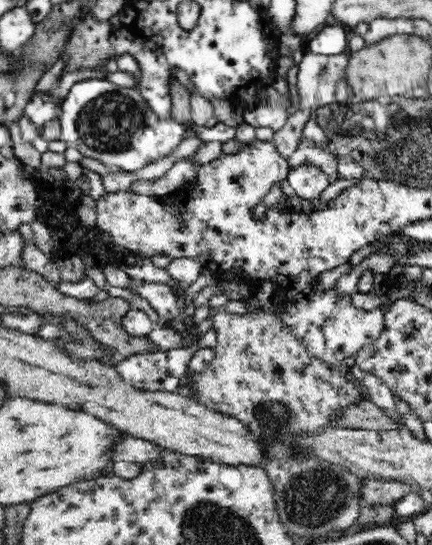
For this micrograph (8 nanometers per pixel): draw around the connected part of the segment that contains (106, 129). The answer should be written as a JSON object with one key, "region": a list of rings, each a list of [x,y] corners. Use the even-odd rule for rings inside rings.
{"region":[[[83,79],[75,83],[62,103],[58,120],[61,124],[61,140],[66,141],[68,147],[75,147],[84,156],[122,171],[137,171],[150,161],[165,157],[181,142],[183,133],[183,126],[177,124],[173,118],[162,122],[157,120],[139,90],[121,87],[109,79]]]}

